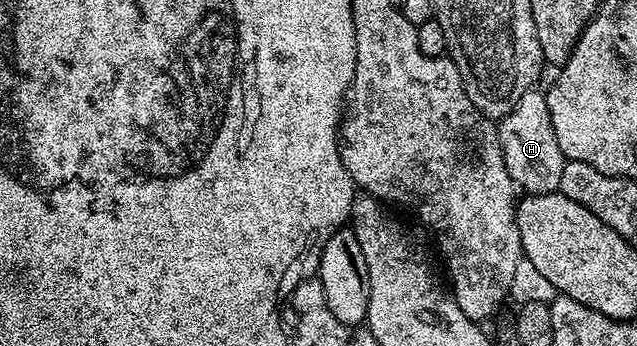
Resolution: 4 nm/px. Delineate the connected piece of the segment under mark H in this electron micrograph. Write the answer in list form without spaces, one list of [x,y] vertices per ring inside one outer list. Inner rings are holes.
[[[545,92],[526,93],[520,99],[520,103],[512,107],[509,115],[497,122],[496,128],[502,144],[504,163],[515,186],[526,195],[558,192],[560,175],[568,159],[562,154],[562,148],[554,134],[552,115],[548,111]]]

